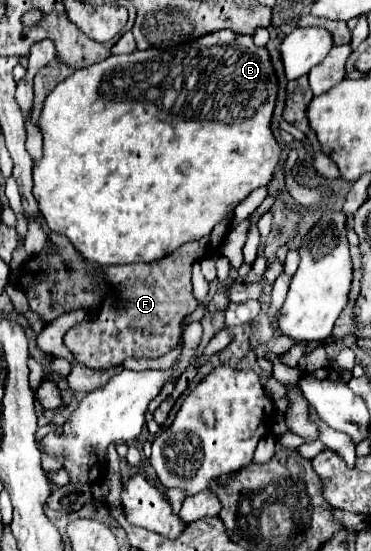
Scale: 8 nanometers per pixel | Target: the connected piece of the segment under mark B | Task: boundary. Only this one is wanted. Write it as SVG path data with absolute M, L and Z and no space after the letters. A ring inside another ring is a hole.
M217 31L213 35L205 35L197 41L173 47L173 49L149 49L149 51L133 51L129 55L111 55L105 61L89 65L85 69L75 71L71 77L61 81L43 101L41 115L37 119L37 127L43 135L43 157L33 165L33 195L39 205L39 213L43 215L47 227L55 233L65 235L73 247L87 259L99 265L127 265L139 261L157 261L167 257L175 249L179 249L187 241L199 241L209 235L211 229L227 217L229 211L235 209L253 189L269 185L279 165L281 149L269 129L271 115L275 109L277 97L277 77L265 47L255 47L251 37L235 35L233 31ZM171 93L171 105L169 95Z

